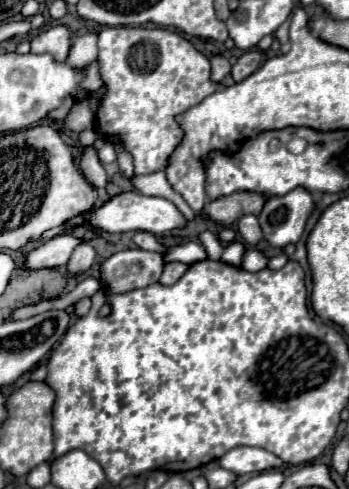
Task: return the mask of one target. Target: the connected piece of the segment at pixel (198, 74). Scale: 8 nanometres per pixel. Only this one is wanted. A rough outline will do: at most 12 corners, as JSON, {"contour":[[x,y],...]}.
{"contour":[[106,27],[94,117],[136,175],[164,171],[176,117],[220,89],[166,27]]}

